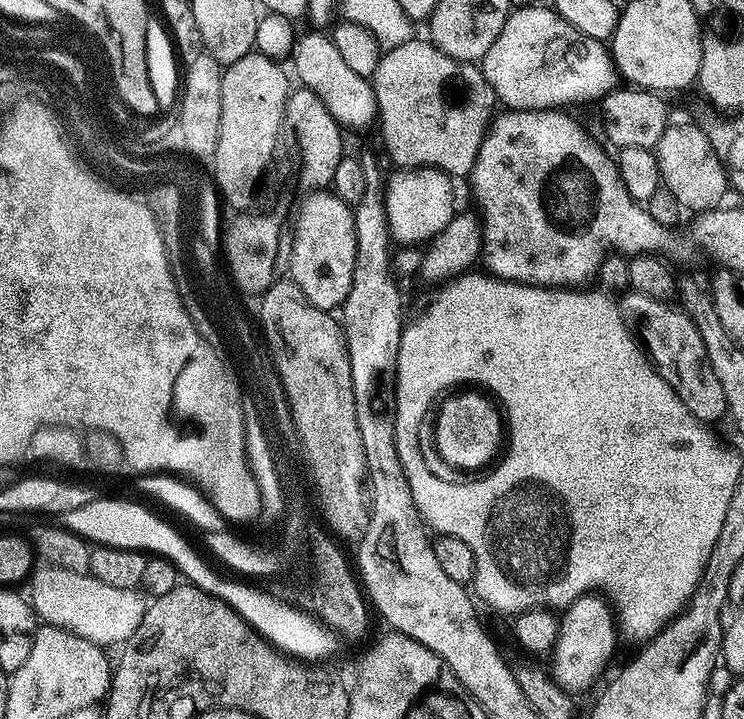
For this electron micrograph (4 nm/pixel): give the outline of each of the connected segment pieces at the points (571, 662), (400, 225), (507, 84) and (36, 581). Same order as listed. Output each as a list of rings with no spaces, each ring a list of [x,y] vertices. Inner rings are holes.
[[[585,594],[573,600],[571,604],[563,609],[559,617],[560,633],[554,645],[556,657],[550,663],[550,672],[557,684],[569,694],[577,694],[583,688],[588,687],[600,674],[608,659],[616,652],[616,628],[618,632],[618,620],[614,615],[614,608],[611,603],[603,600],[600,594]]]
[[[437,168],[403,169],[394,174],[384,192],[388,226],[393,239],[406,244],[431,241],[449,224],[456,210],[452,206],[451,179]]]
[[[555,7],[520,8],[509,11],[502,34],[494,38],[494,46],[486,50],[482,61],[482,71],[496,92],[497,99],[509,109],[551,108],[563,109],[564,104],[580,104],[583,100],[596,100],[608,95],[614,87],[614,65],[611,51],[605,41],[583,36],[570,22],[556,13]]]
[[[40,566],[31,573],[32,596],[30,603],[39,619],[57,624],[101,646],[123,645],[138,630],[146,607],[146,596],[135,588],[119,588],[102,582],[91,572],[69,568]],[[44,567],[44,568],[40,568]]]

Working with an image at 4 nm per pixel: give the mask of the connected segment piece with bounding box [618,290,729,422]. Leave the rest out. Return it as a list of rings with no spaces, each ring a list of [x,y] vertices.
[[[639,290],[628,291],[632,292],[619,297],[618,307],[625,321],[634,325],[638,339],[648,353],[648,359],[656,365],[660,377],[675,390],[696,420],[709,422],[726,416],[728,399],[722,390],[722,382],[718,382],[718,374],[714,374],[714,366],[706,354],[706,342],[702,342],[702,334],[692,315],[685,312],[679,303],[668,304],[672,302],[648,296]]]

